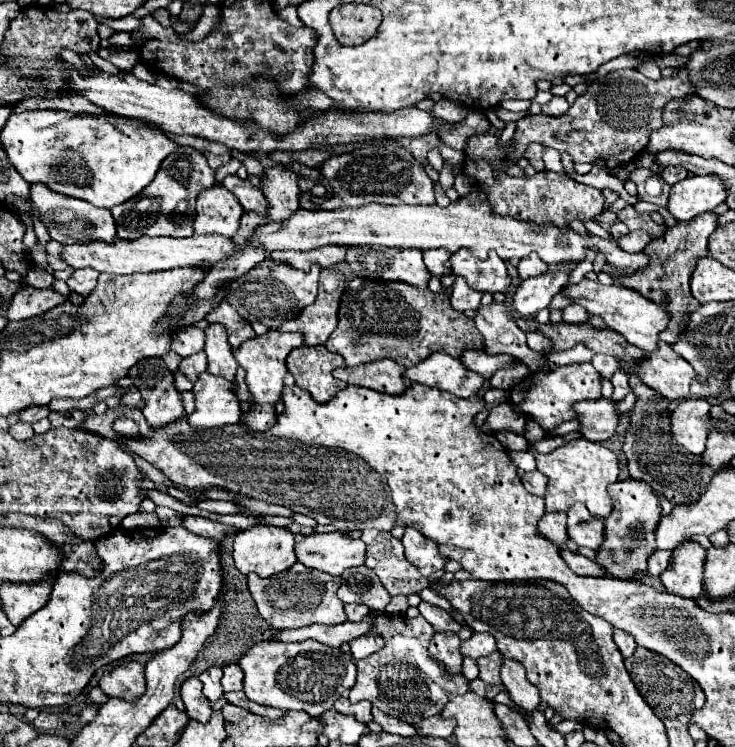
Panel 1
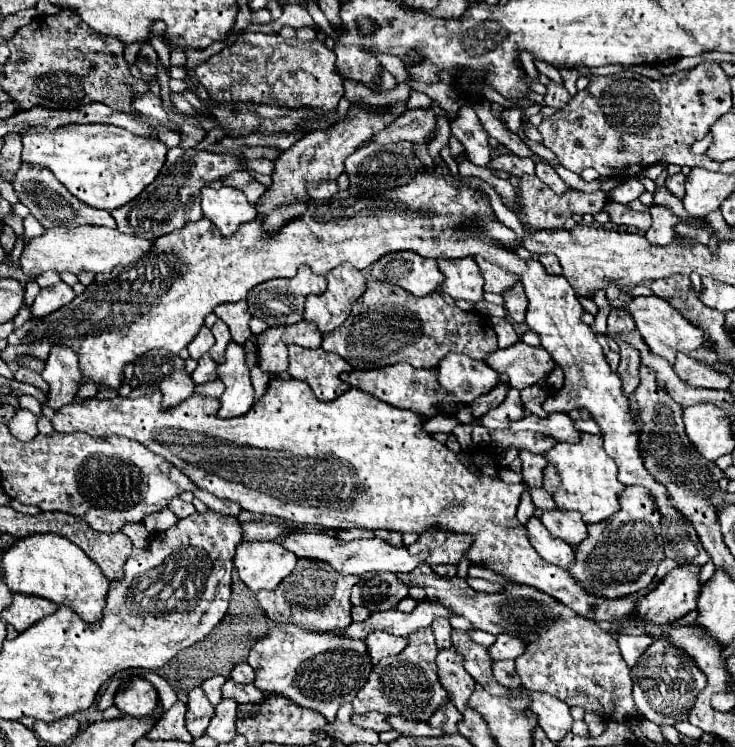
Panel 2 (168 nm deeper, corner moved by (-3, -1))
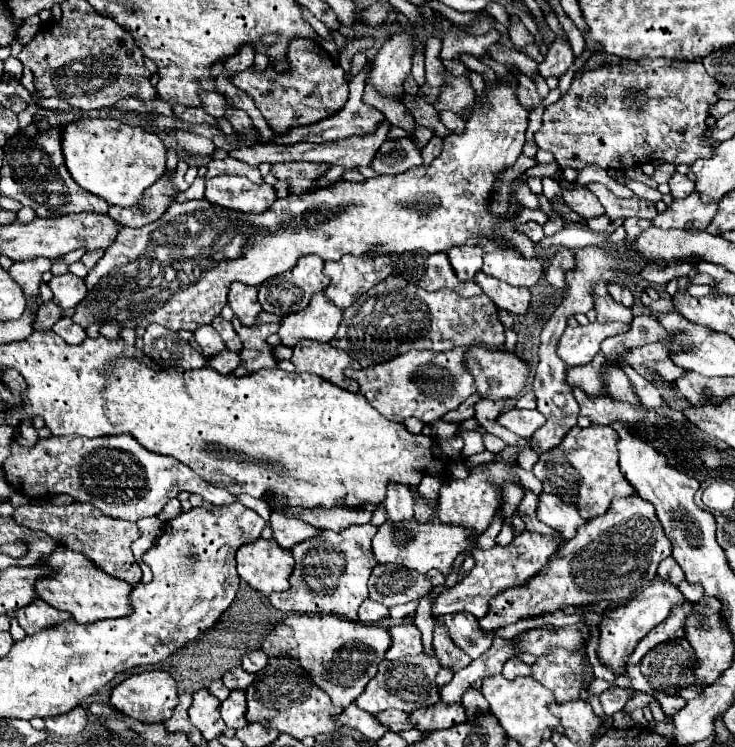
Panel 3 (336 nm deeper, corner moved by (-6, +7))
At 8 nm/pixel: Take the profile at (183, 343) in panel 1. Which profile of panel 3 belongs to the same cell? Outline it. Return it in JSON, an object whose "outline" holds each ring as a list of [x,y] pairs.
{"outline":[[[201,326],[201,328],[197,328],[195,342],[199,344],[199,348],[201,348],[201,352],[203,352],[205,358],[215,356],[217,352],[225,350],[225,342],[221,340],[221,336],[217,336],[217,332],[215,332],[213,326]]]}

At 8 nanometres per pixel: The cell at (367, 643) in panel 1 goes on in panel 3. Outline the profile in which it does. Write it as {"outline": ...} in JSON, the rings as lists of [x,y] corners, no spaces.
{"outline":[[[413,624],[405,626],[393,626],[389,628],[393,644],[387,650],[385,658],[387,660],[397,660],[403,656],[417,656],[423,652],[423,642],[421,642],[421,632]]]}

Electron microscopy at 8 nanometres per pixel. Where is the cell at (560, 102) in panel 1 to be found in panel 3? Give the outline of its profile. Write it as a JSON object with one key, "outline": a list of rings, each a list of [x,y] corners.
{"outline":[[[557,34],[551,50],[547,52],[543,64],[539,64],[539,74],[543,78],[556,77],[561,78],[573,64],[575,56],[571,50],[571,44],[567,42],[567,36]]]}

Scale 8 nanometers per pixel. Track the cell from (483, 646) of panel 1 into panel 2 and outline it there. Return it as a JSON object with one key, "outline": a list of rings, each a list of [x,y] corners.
{"outline":[[[510,634],[496,636],[496,642],[488,646],[492,660],[506,660],[506,658],[518,658],[524,652],[524,642]]]}

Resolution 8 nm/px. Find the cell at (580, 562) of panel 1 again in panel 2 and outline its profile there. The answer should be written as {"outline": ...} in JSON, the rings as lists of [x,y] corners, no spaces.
{"outline":[[[536,516],[530,518],[530,524],[526,524],[526,528],[528,528],[528,538],[530,538],[532,546],[544,560],[548,560],[564,570],[568,570],[570,564],[574,564],[572,546],[562,540],[550,538],[550,532],[546,532],[546,528],[542,528],[542,522]]]}

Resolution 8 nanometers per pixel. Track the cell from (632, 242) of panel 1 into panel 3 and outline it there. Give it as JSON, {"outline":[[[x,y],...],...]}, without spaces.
{"outline":[[[697,190],[683,200],[673,200],[667,210],[651,220],[655,228],[697,228],[705,230],[709,220],[717,212],[717,202],[703,202],[697,196]]]}

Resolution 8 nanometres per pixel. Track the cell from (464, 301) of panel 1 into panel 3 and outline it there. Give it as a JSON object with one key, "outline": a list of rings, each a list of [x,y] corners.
{"outline":[[[465,244],[465,248],[451,248],[447,254],[459,280],[473,280],[483,266],[483,248],[477,244]]]}

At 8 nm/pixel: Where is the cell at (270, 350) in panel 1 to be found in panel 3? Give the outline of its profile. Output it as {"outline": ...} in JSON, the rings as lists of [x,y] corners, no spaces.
{"outline":[[[317,292],[313,294],[309,308],[283,318],[279,328],[281,342],[285,346],[295,346],[299,340],[309,338],[307,334],[317,334],[317,342],[331,342],[339,328],[341,316],[343,310],[329,302],[323,292]]]}

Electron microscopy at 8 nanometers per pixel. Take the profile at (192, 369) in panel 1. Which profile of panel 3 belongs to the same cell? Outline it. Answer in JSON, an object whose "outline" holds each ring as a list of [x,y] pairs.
{"outline":[[[229,350],[217,354],[215,358],[209,360],[209,366],[215,368],[219,374],[231,374],[239,364],[241,364],[239,352],[229,352]]]}

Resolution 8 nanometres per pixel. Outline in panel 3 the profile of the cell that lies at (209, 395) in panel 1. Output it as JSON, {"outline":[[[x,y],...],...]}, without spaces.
{"outline":[[[237,318],[231,320],[235,332],[243,340],[241,360],[249,372],[257,372],[261,368],[277,368],[277,358],[273,356],[273,346],[267,342],[269,334],[279,330],[279,324],[257,324],[245,328]]]}

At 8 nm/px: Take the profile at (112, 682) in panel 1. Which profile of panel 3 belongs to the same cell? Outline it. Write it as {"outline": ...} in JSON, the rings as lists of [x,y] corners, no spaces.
{"outline":[[[147,670],[141,674],[135,674],[127,680],[123,680],[121,684],[117,684],[111,692],[111,700],[109,700],[117,710],[125,712],[127,716],[141,720],[141,722],[149,722],[149,724],[157,724],[157,722],[165,722],[171,718],[179,698],[177,698],[177,684],[175,680],[163,672],[163,670]]]}

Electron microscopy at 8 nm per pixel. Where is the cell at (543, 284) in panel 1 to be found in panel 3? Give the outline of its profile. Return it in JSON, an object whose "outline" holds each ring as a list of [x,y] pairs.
{"outline":[[[477,272],[475,282],[481,286],[481,290],[491,298],[491,302],[507,310],[511,314],[525,314],[531,302],[531,292],[527,288],[515,288],[503,280],[497,280],[493,276],[487,276],[485,272]]]}

